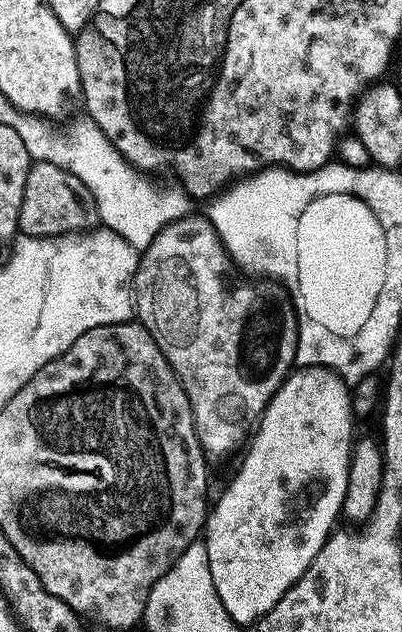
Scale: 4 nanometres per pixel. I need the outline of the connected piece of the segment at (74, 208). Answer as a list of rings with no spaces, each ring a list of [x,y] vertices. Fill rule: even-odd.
[[[46,161],[30,165],[22,192],[19,232],[23,236],[62,237],[91,226],[97,217],[94,195],[78,175]]]

